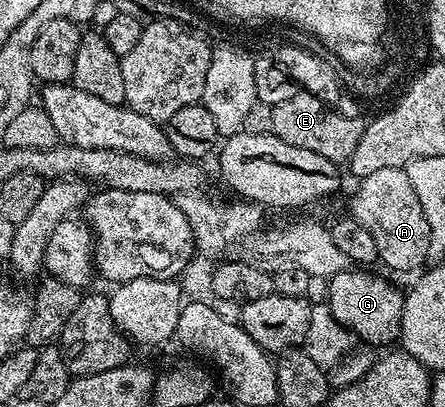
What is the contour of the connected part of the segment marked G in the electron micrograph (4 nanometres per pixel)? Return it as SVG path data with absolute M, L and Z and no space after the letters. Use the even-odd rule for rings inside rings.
M351 267L339 274L339 297L343 305L331 305L331 311L356 336L368 346L387 345L400 336L402 327L402 313L405 306L403 293L395 285L390 285L383 277L374 277L371 271L364 271L359 267Z

